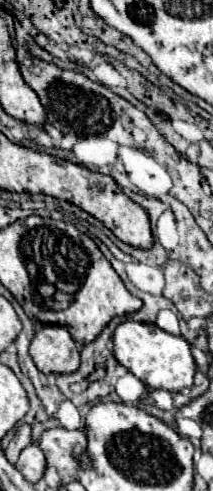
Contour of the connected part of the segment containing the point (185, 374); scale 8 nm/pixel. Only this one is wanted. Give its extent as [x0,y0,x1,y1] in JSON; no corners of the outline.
[113,321,197,393]

